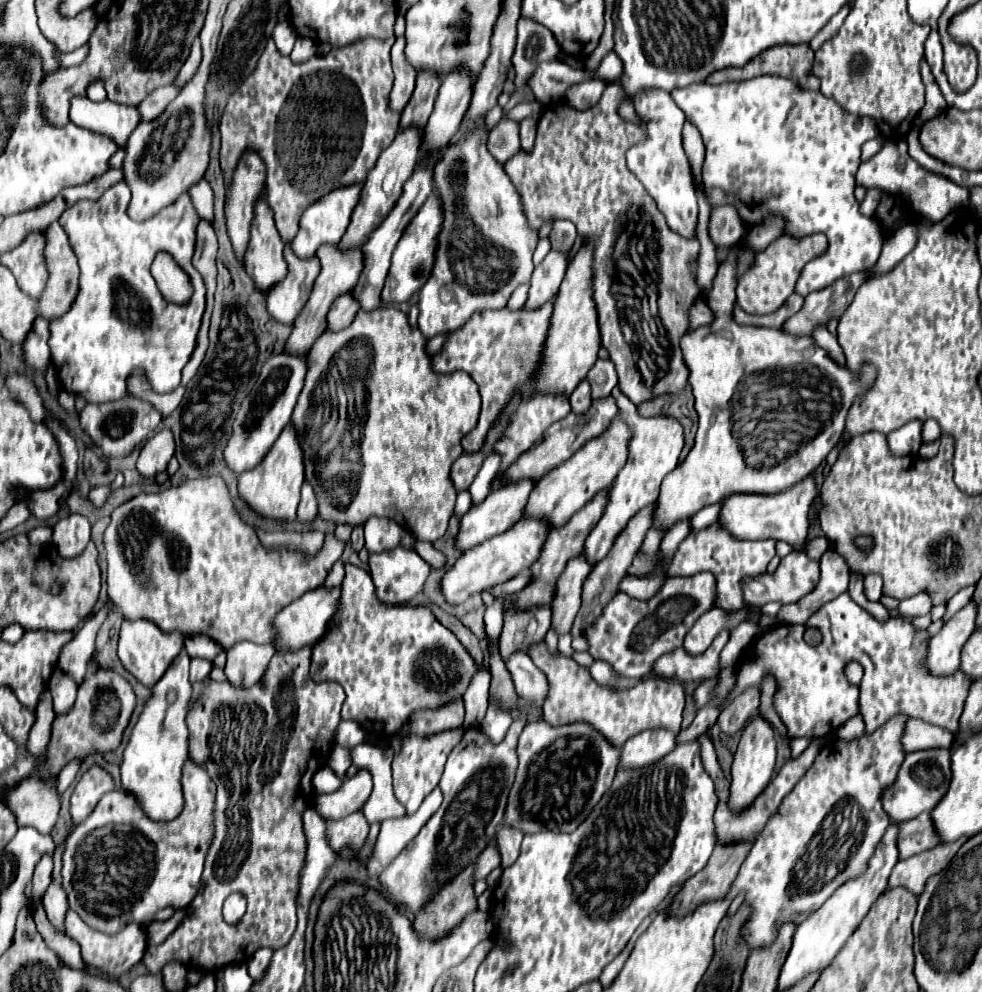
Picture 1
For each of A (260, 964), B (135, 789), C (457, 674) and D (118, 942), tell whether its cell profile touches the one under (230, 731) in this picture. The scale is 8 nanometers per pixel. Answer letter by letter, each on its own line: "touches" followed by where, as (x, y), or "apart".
A: touches (257, 951)
B: touches (189, 733)
C: touches (327, 681)
D: touches (144, 952)

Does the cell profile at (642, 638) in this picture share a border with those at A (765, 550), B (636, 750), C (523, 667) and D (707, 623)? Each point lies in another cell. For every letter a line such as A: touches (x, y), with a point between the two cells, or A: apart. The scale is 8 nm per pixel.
A: touches (695, 574)
B: apart
C: apart
D: touches (694, 623)

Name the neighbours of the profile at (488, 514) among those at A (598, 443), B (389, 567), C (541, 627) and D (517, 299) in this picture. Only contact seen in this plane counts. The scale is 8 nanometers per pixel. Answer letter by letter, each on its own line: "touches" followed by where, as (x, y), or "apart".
A: touches (528, 498)
B: apart
C: apart
D: apart

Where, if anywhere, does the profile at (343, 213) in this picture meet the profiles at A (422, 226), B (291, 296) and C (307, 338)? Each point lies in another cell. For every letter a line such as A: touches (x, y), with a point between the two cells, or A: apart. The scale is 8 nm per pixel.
A: apart
B: touches (297, 256)
C: touches (323, 244)

